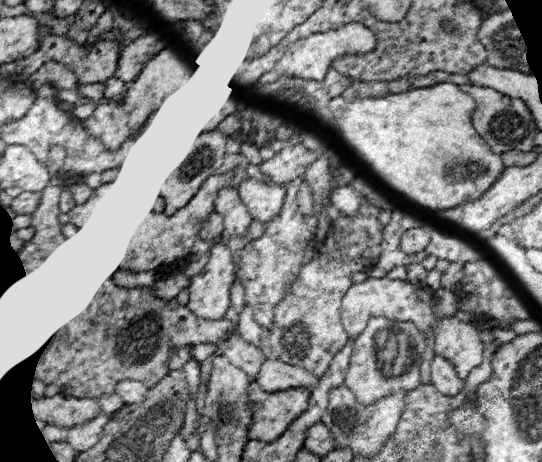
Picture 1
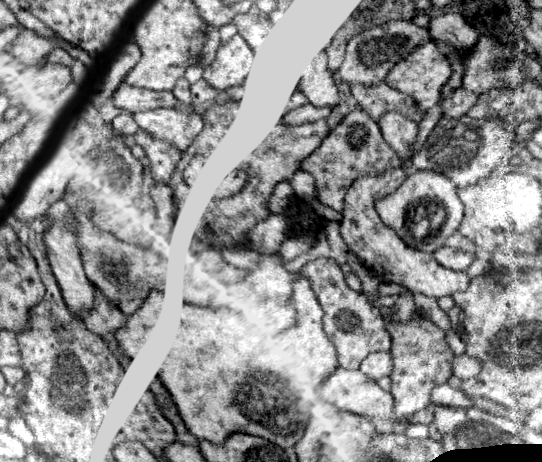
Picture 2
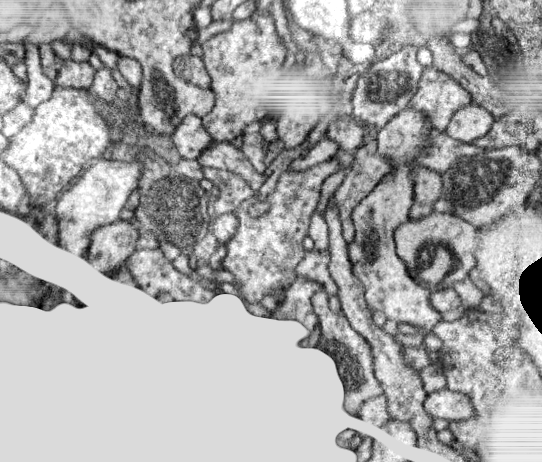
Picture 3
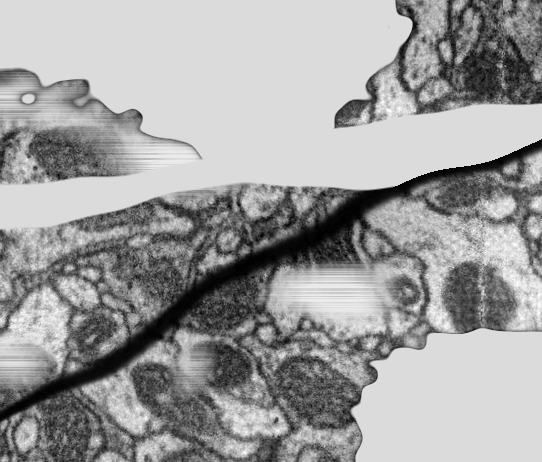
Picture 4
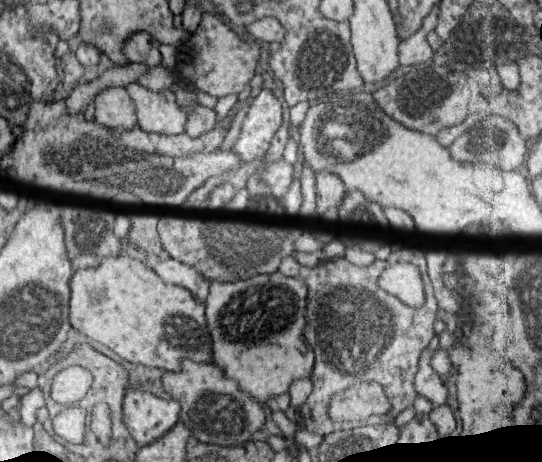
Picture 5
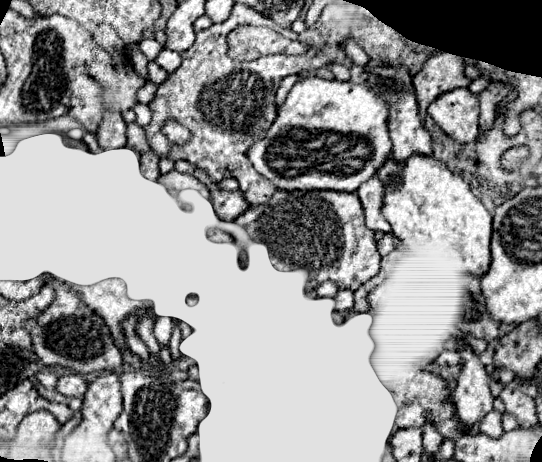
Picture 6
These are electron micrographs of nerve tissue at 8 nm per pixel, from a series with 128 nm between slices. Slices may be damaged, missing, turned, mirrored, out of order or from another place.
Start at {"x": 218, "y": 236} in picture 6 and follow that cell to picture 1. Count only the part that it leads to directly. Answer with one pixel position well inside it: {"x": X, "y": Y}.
{"x": 511, "y": 190}

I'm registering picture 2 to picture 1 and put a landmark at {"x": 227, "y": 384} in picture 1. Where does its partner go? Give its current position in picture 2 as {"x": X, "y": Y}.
{"x": 373, "y": 61}

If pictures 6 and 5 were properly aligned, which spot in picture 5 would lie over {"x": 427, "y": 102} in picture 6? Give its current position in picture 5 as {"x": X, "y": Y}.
{"x": 174, "y": 408}

